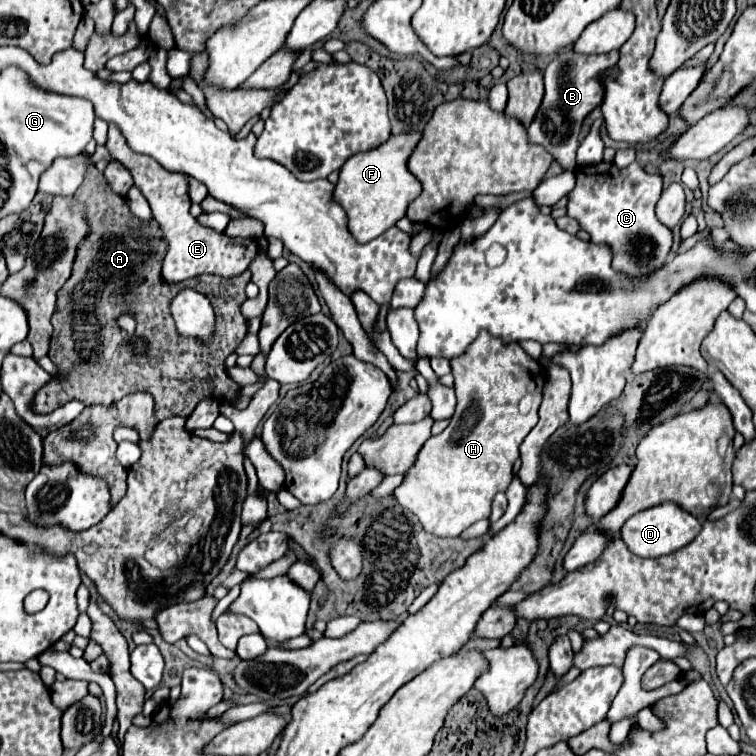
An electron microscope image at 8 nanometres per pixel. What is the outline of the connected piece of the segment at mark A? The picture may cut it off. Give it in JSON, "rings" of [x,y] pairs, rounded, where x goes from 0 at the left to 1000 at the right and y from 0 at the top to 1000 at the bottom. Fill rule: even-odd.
{"rings":[[[118,218],[112,239],[99,253],[99,261],[118,276],[118,303],[120,311],[128,306],[131,316],[131,348],[120,343],[110,348],[110,343],[102,343],[97,364],[75,388],[75,409],[67,422],[73,438],[65,475],[81,488],[83,501],[73,499],[67,509],[52,515],[44,525],[41,544],[67,546],[94,528],[104,528],[112,536],[149,536],[168,520],[194,517],[205,528],[205,552],[213,557],[229,549],[250,552],[258,536],[279,522],[284,528],[298,528],[298,520],[303,520],[303,530],[308,530],[316,512],[303,501],[295,480],[327,443],[327,425],[316,403],[327,396],[324,377],[332,372],[332,358],[327,356],[303,369],[263,364],[239,374],[218,374],[213,366],[213,348],[221,335],[221,319],[208,292],[181,290],[163,261],[144,250],[136,229],[131,229],[126,218]],[[247,380],[263,388],[287,388],[276,390],[287,417],[287,440],[279,462],[261,451],[242,451],[226,427],[224,401]],[[165,411],[179,414],[184,422],[179,446],[194,451],[192,467],[173,467],[171,443],[152,430],[152,419]]]}

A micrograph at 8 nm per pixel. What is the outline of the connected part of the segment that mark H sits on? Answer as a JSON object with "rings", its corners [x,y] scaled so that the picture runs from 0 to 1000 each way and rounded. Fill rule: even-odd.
{"rings":[[[644,440],[634,443],[612,470],[597,475],[604,538],[586,573],[570,578],[549,615],[538,623],[522,660],[546,676],[562,702],[578,710],[607,710],[628,689],[647,687],[655,652],[671,649],[687,589],[710,562],[721,485],[700,472],[687,454],[668,454]],[[692,528],[702,528],[700,546],[689,546]]]}

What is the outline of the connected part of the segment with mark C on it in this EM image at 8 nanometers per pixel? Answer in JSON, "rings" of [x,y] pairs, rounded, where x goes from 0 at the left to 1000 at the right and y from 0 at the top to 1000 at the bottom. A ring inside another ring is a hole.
{"rings":[[[800,213],[792,218],[766,221],[761,231],[763,245],[753,255],[750,284],[766,292],[769,303],[782,311],[784,321],[808,324],[813,335],[813,356],[835,366],[853,366],[872,356],[885,337],[890,319],[890,308],[866,287],[866,271],[877,253],[874,231],[858,231],[843,216],[819,226],[811,216]]]}

